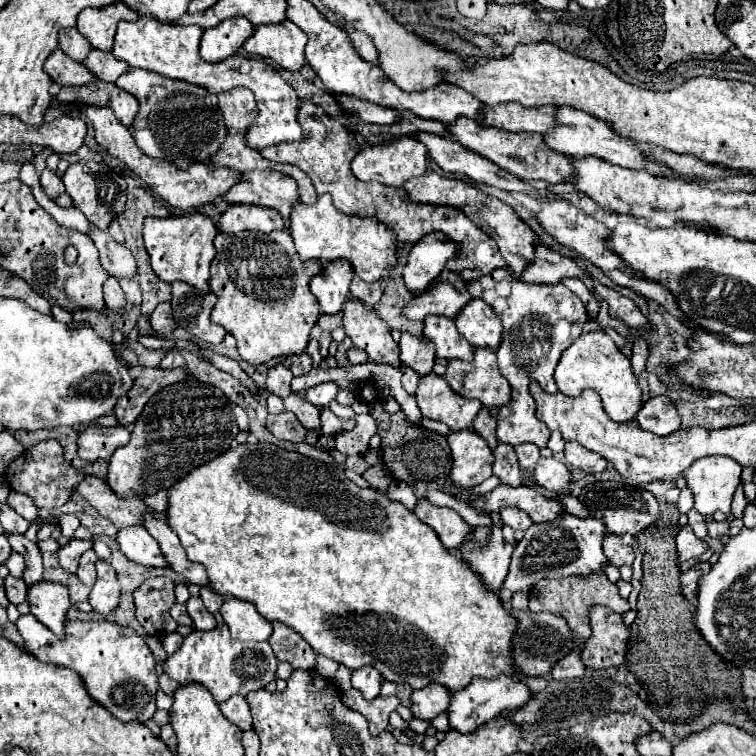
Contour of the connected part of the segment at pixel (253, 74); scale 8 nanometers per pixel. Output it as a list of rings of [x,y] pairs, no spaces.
[[[140,17],[138,21],[120,21],[116,39],[114,39],[114,57],[126,61],[130,67],[140,67],[146,71],[160,73],[170,79],[182,79],[188,83],[196,83],[206,87],[212,93],[224,93],[232,87],[248,87],[256,95],[256,103],[262,109],[256,121],[250,127],[248,143],[254,149],[264,149],[278,145],[282,141],[302,141],[302,127],[298,123],[298,109],[300,99],[296,91],[280,77],[280,73],[264,61],[252,57],[230,55],[224,61],[208,63],[198,55],[202,29],[198,25],[174,25],[174,23],[160,23],[154,17]]]

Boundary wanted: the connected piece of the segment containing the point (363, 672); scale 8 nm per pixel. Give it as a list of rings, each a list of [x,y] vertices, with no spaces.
[[[372,665],[352,671],[352,687],[362,691],[362,695],[368,699],[374,699],[380,695],[380,683],[382,683],[382,677]]]

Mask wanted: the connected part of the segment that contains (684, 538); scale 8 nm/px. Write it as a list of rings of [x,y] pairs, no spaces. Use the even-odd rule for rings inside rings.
[[[684,525],[676,535],[676,549],[678,549],[680,561],[688,561],[692,557],[700,557],[708,549],[708,545],[694,535],[690,525]]]

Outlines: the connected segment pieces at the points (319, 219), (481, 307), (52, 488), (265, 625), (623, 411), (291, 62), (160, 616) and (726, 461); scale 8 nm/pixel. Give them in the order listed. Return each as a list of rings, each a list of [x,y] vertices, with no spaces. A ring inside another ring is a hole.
[[[320,195],[314,205],[304,205],[302,201],[292,203],[290,233],[294,237],[294,245],[300,259],[318,259],[322,263],[346,259],[356,271],[356,275],[368,283],[386,277],[386,269],[396,263],[398,241],[396,237],[392,237],[392,233],[388,233],[386,225],[380,223],[376,217],[346,215],[334,209],[332,199],[328,195]]]
[[[482,299],[468,301],[456,315],[456,329],[472,347],[488,345],[496,349],[500,343],[500,319]]]
[[[48,439],[48,441],[40,441],[38,445],[26,449],[20,457],[16,457],[8,469],[6,469],[6,481],[8,485],[18,491],[28,495],[36,507],[44,507],[44,509],[56,509],[62,507],[68,497],[72,495],[74,487],[84,479],[84,473],[78,473],[76,467],[68,465],[62,457],[62,447],[56,439]]]
[[[228,597],[220,609],[230,633],[238,641],[266,641],[272,633],[272,623],[264,619],[256,605]]]
[[[588,331],[582,333],[560,357],[554,379],[558,389],[568,397],[580,397],[582,391],[592,389],[600,395],[604,409],[610,419],[614,421],[630,421],[636,417],[642,401],[642,389],[638,385],[638,379],[634,377],[630,369],[630,359],[620,353],[616,343],[606,335],[604,331]]]
[[[282,21],[276,25],[258,25],[254,35],[244,43],[250,55],[260,55],[278,63],[282,69],[300,71],[304,65],[306,33],[292,21]]]
[[[150,577],[134,591],[136,619],[152,637],[164,637],[176,631],[178,623],[170,617],[170,607],[176,603],[174,583],[168,577]]]
[[[704,457],[686,471],[688,487],[694,493],[694,507],[700,515],[722,511],[730,515],[730,503],[740,485],[742,465],[730,457]]]

